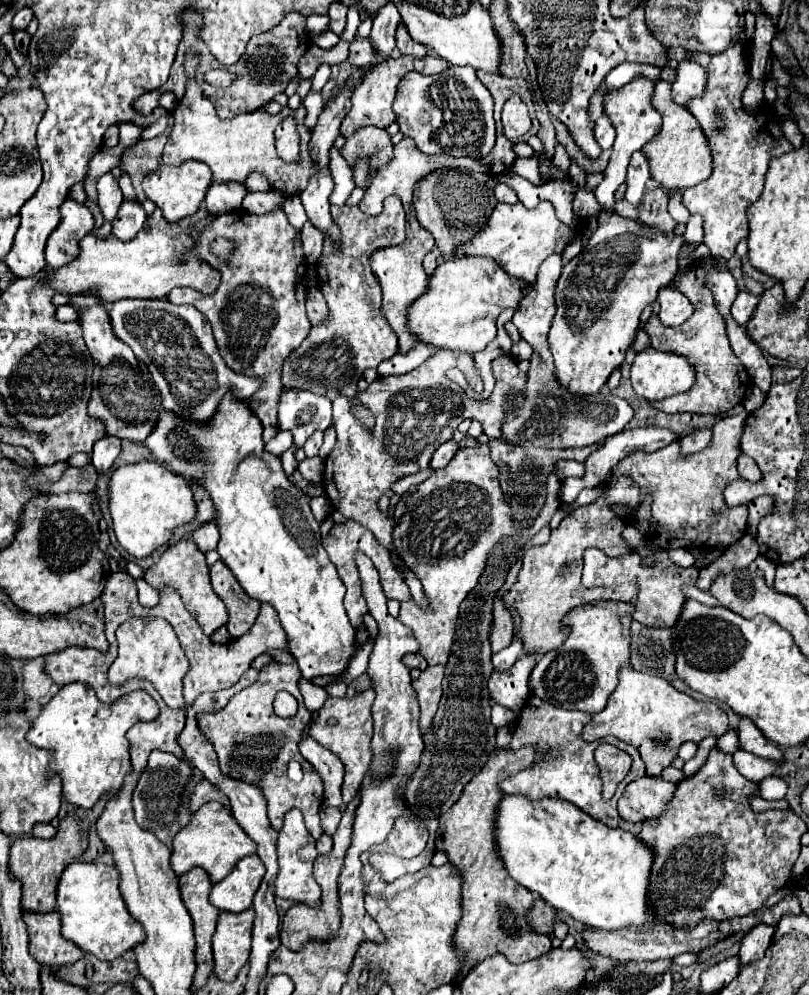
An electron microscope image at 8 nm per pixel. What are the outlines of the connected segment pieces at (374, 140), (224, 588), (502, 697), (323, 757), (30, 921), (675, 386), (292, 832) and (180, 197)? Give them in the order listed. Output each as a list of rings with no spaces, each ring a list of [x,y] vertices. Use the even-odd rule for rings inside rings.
[[[365,126],[355,130],[345,146],[341,148],[341,156],[349,162],[349,166],[355,166],[359,158],[369,160],[369,178],[377,174],[377,170],[391,162],[393,158],[393,142],[391,134],[387,130],[379,130],[375,126]]]
[[[221,560],[211,566],[211,586],[229,610],[229,622],[226,624],[229,634],[233,638],[243,636],[253,626],[261,602],[253,600],[245,590],[241,590],[241,584]]]
[[[523,652],[509,670],[503,670],[503,672],[493,670],[493,674],[489,676],[489,682],[487,682],[491,702],[499,704],[503,708],[509,708],[509,710],[523,706],[529,698],[527,682],[529,682],[535,662],[537,662],[537,654]]]
[[[305,738],[299,742],[299,750],[303,758],[319,772],[323,786],[325,786],[325,804],[341,806],[341,786],[343,786],[343,762],[329,752],[327,748],[319,746],[313,738]]]
[[[23,912],[29,930],[29,950],[39,964],[65,966],[83,958],[83,950],[61,936],[59,912]]]
[[[647,348],[639,352],[631,366],[631,384],[637,392],[637,396],[647,398],[651,402],[665,400],[669,396],[677,396],[681,392],[687,392],[695,384],[695,366],[689,364],[685,356],[673,354],[673,352],[661,352],[655,348]]]
[[[299,810],[287,812],[285,824],[279,832],[279,842],[277,842],[277,856],[279,856],[279,874],[275,880],[275,896],[303,902],[307,906],[319,906],[321,904],[321,890],[319,884],[313,880],[311,868],[317,858],[315,850],[315,838],[307,832],[307,826],[303,822],[303,814]]]
[[[187,160],[181,166],[165,166],[161,164],[157,170],[149,172],[143,178],[143,190],[149,200],[153,200],[161,210],[167,222],[179,222],[185,216],[195,214],[199,204],[203,202],[207,188],[211,186],[211,170],[207,170],[207,164]]]

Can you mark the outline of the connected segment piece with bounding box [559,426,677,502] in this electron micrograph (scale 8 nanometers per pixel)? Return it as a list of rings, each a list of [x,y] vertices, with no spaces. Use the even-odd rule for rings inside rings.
[[[647,426],[647,428],[637,428],[637,430],[623,430],[623,432],[615,434],[615,436],[605,438],[605,440],[599,444],[599,448],[587,456],[587,460],[585,460],[585,474],[583,474],[581,478],[565,478],[565,480],[563,480],[563,486],[561,486],[561,492],[559,492],[559,494],[561,494],[561,500],[563,500],[563,502],[573,502],[573,500],[579,496],[581,490],[585,490],[585,488],[589,490],[589,488],[595,488],[595,486],[599,486],[599,484],[607,482],[607,478],[613,474],[613,468],[615,468],[627,454],[631,454],[631,452],[635,452],[635,450],[649,450],[649,452],[655,452],[655,450],[659,450],[659,448],[671,444],[675,438],[677,438],[675,432],[665,430],[665,428],[651,428],[651,426]]]

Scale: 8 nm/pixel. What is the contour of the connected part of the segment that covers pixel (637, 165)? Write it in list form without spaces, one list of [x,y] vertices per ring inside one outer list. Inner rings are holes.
[[[639,150],[631,156],[629,168],[627,168],[627,192],[625,192],[625,200],[637,208],[643,202],[643,194],[645,194],[645,182],[651,178],[649,172],[649,160],[647,156]]]

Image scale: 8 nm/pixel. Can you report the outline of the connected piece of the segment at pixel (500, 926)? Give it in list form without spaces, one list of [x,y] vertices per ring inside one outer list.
[[[523,746],[519,750],[493,750],[487,764],[483,766],[483,770],[465,786],[459,802],[455,802],[455,806],[451,806],[439,820],[441,826],[437,830],[437,850],[443,850],[449,854],[449,862],[455,864],[461,872],[463,872],[463,916],[457,924],[457,932],[455,932],[455,944],[461,952],[467,954],[463,968],[459,970],[459,978],[463,978],[475,964],[483,962],[483,958],[489,958],[495,952],[501,952],[507,956],[509,962],[513,964],[523,964],[529,960],[535,960],[543,954],[547,954],[551,950],[551,940],[549,936],[543,934],[531,934],[527,924],[525,924],[525,910],[527,906],[531,906],[533,902],[533,894],[525,888],[519,886],[519,882],[515,882],[509,872],[503,866],[503,860],[499,856],[499,848],[495,842],[495,820],[497,820],[497,812],[499,812],[499,802],[503,798],[503,790],[499,788],[499,784],[509,778],[515,776],[517,772],[529,768],[535,764],[535,756],[537,756],[537,746]]]

